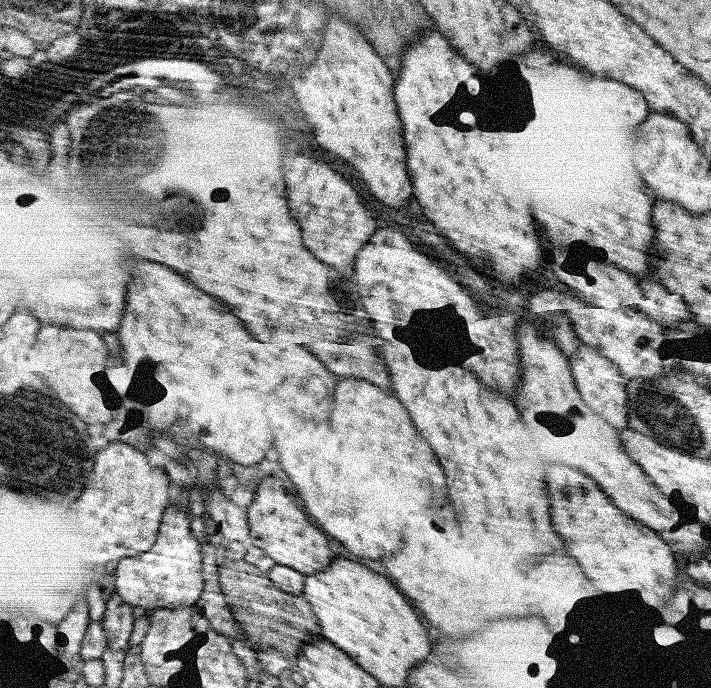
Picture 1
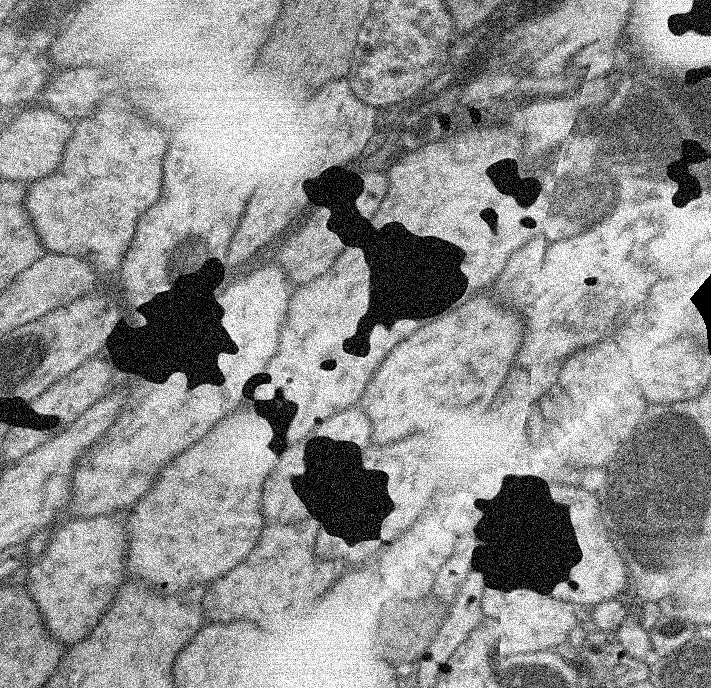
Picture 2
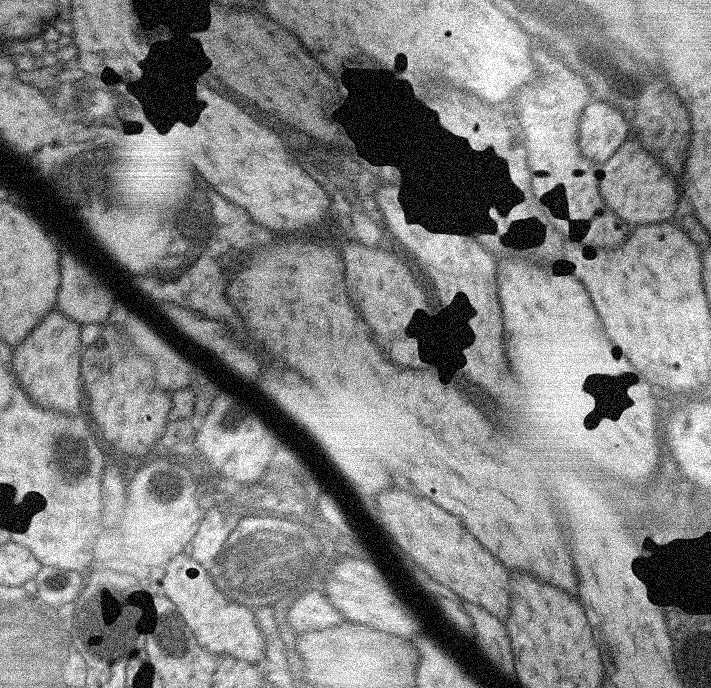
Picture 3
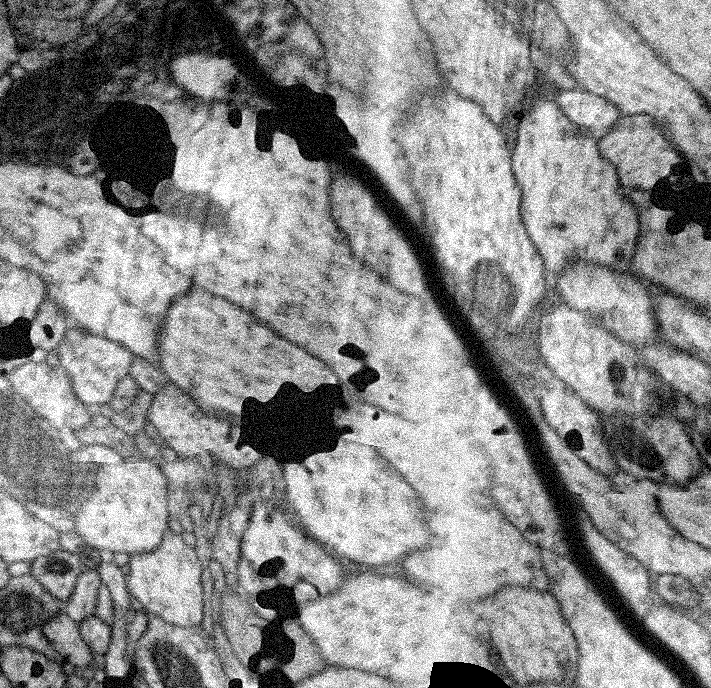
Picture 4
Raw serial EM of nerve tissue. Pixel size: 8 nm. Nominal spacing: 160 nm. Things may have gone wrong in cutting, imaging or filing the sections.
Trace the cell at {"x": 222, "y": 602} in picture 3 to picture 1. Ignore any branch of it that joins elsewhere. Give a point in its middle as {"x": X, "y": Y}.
{"x": 168, "y": 574}

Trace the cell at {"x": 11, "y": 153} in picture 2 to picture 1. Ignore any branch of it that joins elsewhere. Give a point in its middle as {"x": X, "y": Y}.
{"x": 665, "y": 154}

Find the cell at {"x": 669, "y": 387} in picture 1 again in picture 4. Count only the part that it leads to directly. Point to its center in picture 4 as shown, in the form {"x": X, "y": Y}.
{"x": 652, "y": 447}

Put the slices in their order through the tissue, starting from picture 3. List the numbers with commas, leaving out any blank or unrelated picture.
3, 2, 4, 1

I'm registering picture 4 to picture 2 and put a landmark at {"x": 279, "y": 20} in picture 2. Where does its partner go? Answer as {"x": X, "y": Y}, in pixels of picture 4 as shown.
{"x": 432, "y": 45}

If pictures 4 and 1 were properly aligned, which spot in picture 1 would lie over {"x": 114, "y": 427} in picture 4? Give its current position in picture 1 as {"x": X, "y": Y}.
{"x": 156, "y": 425}

